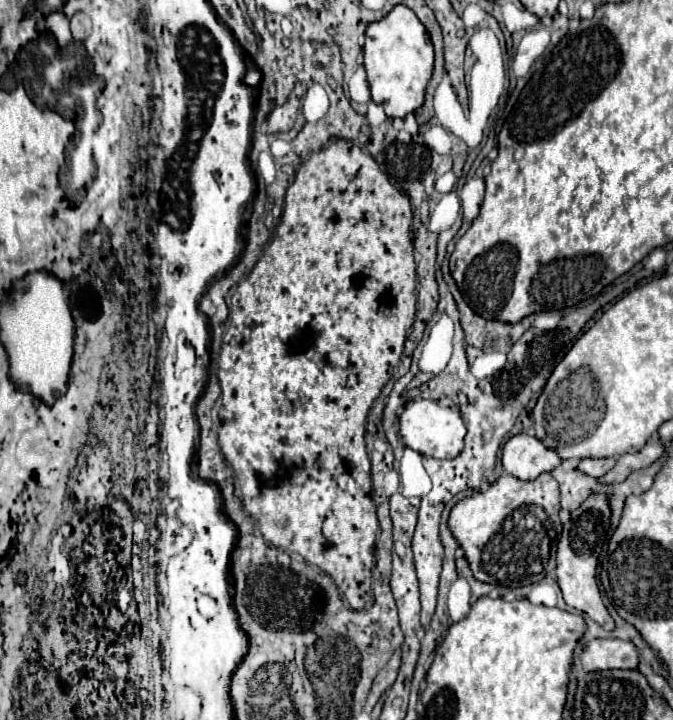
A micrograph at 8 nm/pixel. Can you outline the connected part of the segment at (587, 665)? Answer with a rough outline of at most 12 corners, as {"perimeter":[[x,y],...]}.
{"perimeter":[[591,639],[579,655],[585,671],[637,669],[623,639]]}

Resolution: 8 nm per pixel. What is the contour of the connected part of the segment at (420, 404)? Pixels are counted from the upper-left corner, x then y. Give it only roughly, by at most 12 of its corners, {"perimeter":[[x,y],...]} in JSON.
{"perimeter":[[415,399],[399,415],[401,441],[453,459],[467,429],[453,407]]}

